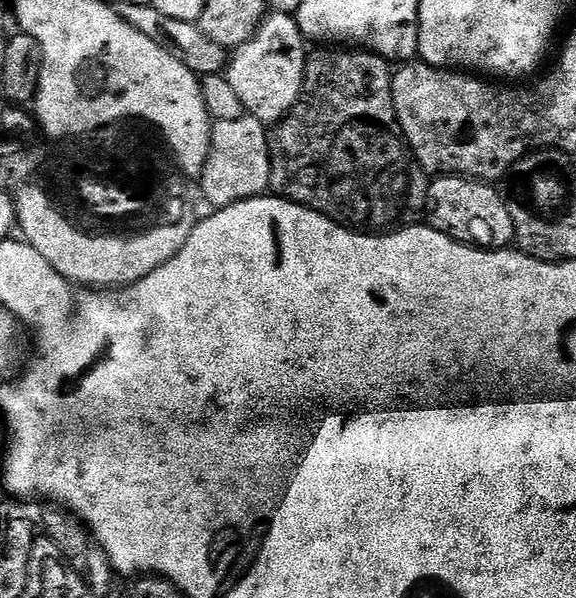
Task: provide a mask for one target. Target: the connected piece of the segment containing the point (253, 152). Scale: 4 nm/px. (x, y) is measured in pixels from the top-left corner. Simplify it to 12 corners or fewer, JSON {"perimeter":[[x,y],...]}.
{"perimeter":[[255,117],[210,134],[202,193],[210,207],[270,189],[268,129]]}

